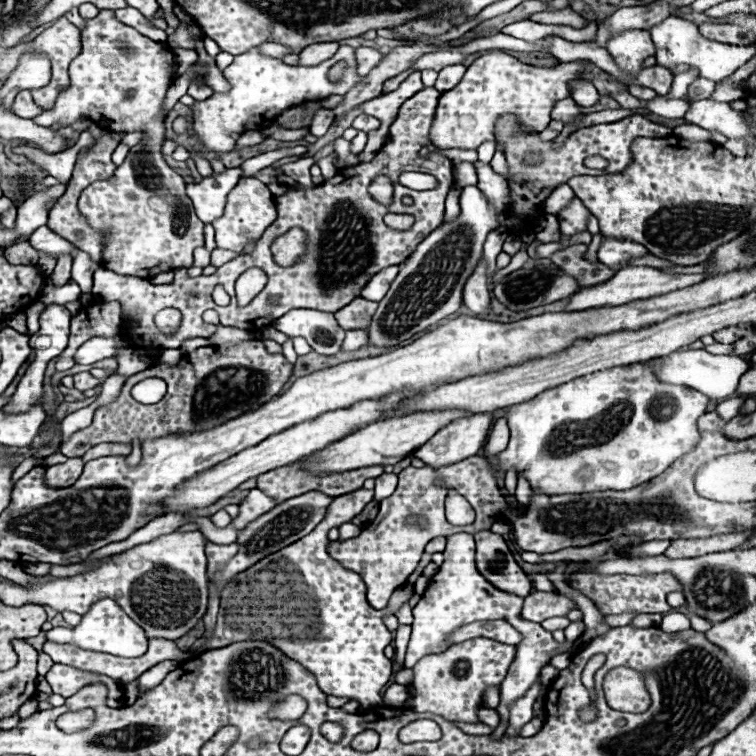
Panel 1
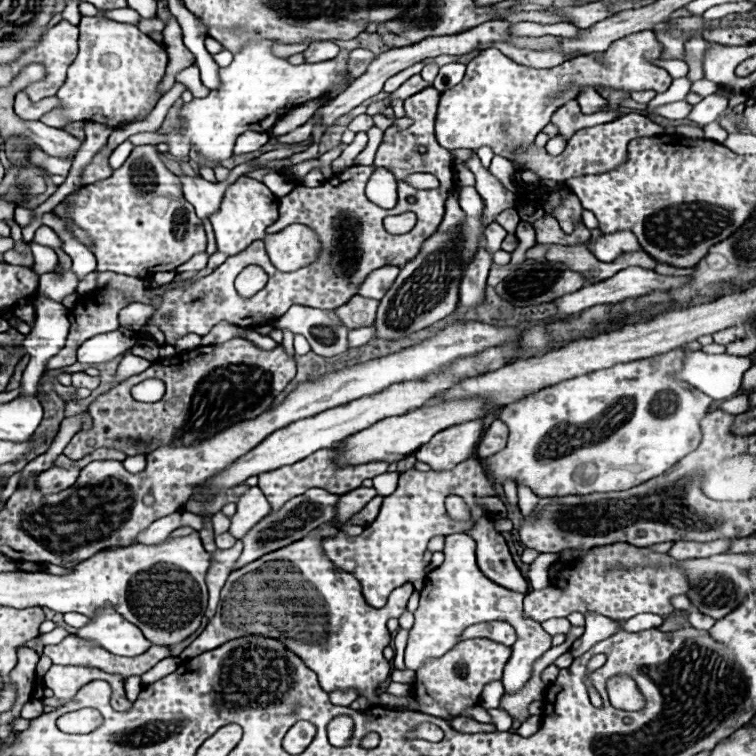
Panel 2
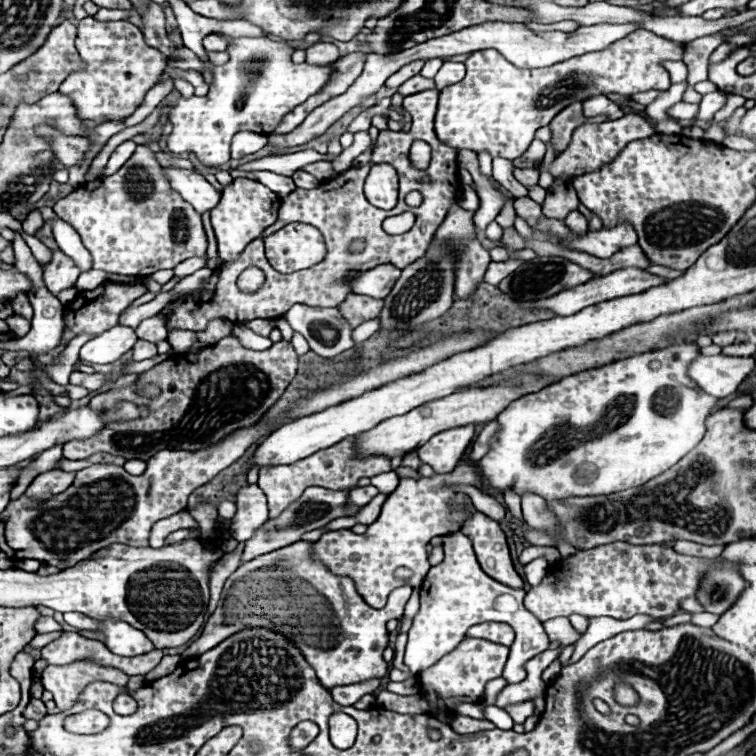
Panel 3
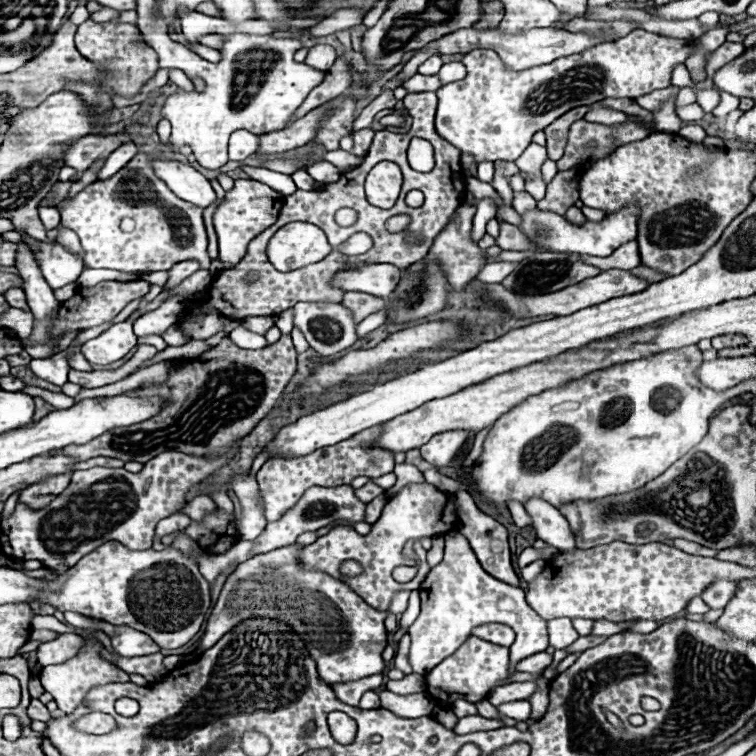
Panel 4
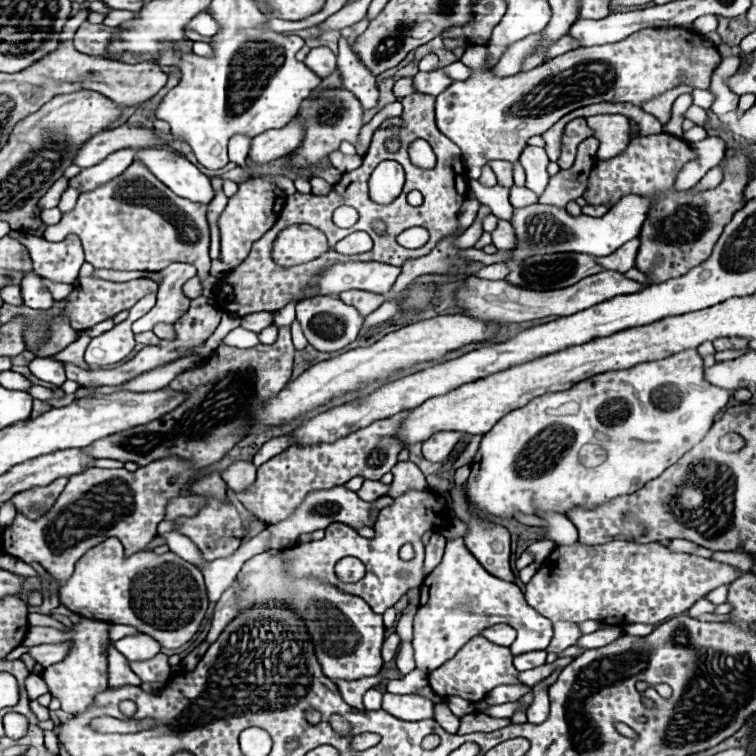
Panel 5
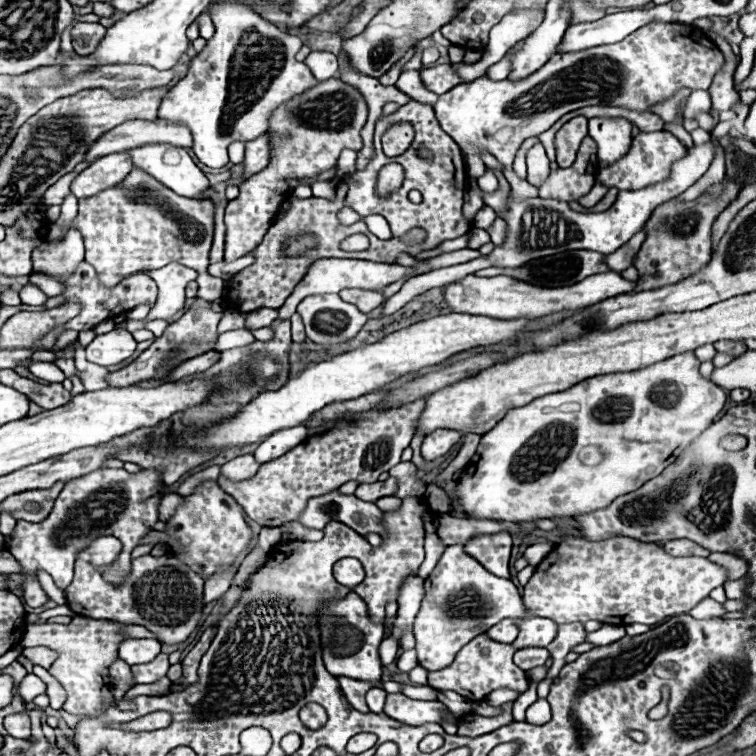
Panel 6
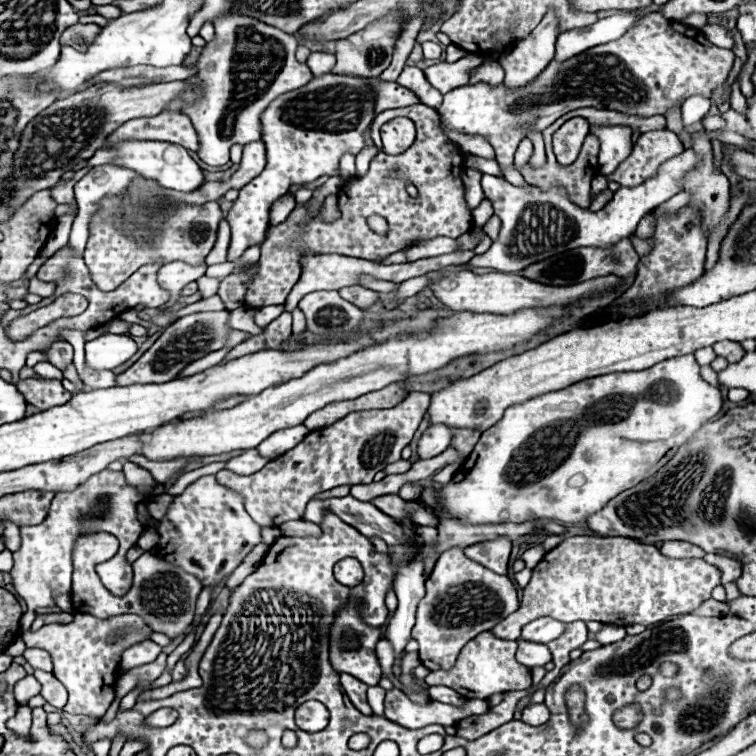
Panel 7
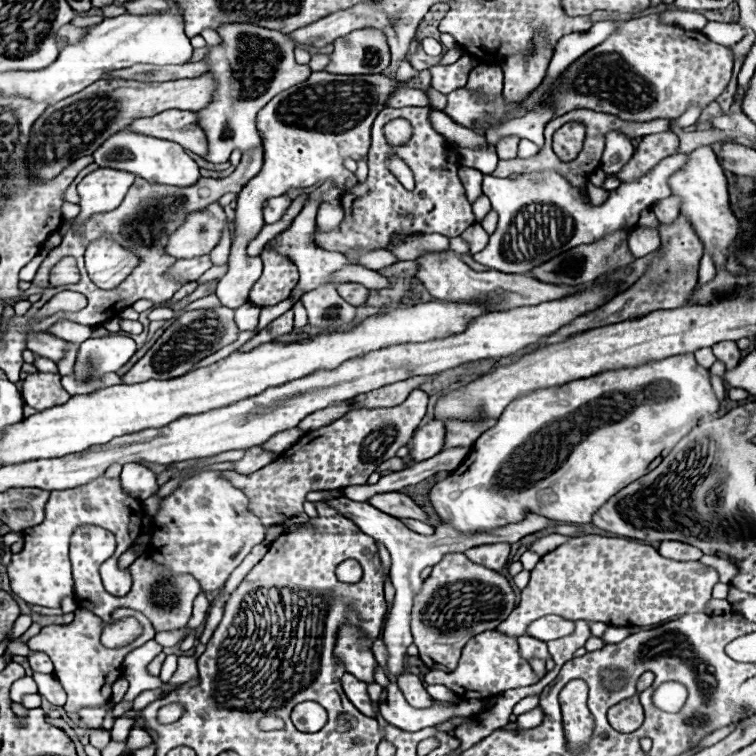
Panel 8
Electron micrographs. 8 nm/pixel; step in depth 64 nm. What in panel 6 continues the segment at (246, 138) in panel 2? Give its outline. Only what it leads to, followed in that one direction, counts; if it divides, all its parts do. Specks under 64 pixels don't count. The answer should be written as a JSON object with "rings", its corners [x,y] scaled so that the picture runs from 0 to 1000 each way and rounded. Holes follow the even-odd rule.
{"rings":[[[312,185],[302,193],[302,204],[304,204],[307,217],[320,217],[323,214],[323,196],[325,196],[325,188],[317,188],[317,185]]]}

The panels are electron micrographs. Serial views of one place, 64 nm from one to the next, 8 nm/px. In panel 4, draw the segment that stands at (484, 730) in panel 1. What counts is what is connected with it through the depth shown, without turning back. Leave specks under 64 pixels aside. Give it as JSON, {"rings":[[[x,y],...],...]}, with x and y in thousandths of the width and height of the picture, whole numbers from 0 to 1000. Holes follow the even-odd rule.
{"rings":[[[614,947],[601,960],[601,968],[622,971],[622,968],[635,968],[635,966],[656,966],[661,960],[664,960],[664,955],[659,955],[659,952],[648,952],[648,950],[638,950],[638,947]]]}

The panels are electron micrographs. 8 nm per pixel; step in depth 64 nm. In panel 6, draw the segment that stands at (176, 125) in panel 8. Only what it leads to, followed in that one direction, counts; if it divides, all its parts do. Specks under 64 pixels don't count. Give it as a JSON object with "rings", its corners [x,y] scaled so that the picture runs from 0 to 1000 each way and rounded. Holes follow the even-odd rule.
{"rings":[[[169,159],[153,167],[148,175],[140,175],[111,206],[111,214],[124,214],[135,206],[164,201],[169,196],[183,196],[190,190],[228,190],[251,196],[254,177],[246,167],[222,164],[220,159]]]}

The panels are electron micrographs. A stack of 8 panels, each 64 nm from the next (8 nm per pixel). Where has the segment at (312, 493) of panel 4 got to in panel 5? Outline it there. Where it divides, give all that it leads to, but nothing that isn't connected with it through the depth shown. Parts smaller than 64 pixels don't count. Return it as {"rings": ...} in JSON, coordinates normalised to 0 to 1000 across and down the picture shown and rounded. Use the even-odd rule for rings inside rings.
{"rings":[[[439,646],[434,651],[407,651],[407,656],[399,661],[397,672],[392,672],[392,677],[386,683],[381,683],[381,688],[373,688],[370,693],[354,696],[354,701],[357,701],[354,728],[386,725],[397,706],[407,706],[415,701],[434,698],[434,693],[439,693],[439,690],[452,690],[452,693],[460,693],[471,701],[479,696],[495,696],[495,688],[489,685],[489,667],[476,661],[471,656],[471,651],[466,651],[460,646]]]}

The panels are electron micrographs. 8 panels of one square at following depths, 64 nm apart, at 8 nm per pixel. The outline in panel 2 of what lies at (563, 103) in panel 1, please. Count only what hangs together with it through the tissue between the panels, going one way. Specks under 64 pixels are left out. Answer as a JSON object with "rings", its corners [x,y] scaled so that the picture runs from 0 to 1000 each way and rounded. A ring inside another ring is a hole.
{"rings":[[[754,132],[751,138],[743,138],[738,148],[730,151],[730,164],[738,167],[738,177],[743,177],[746,183],[754,183],[762,172],[767,169],[778,169],[807,161],[823,153],[819,147],[795,147],[786,151],[770,151],[767,140],[762,132]]]}

